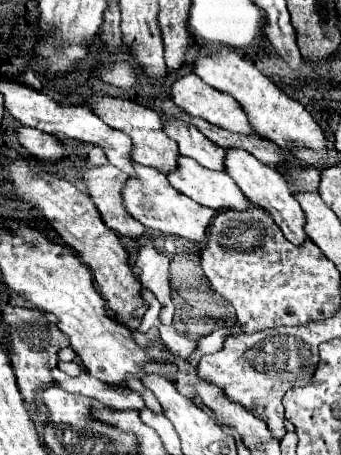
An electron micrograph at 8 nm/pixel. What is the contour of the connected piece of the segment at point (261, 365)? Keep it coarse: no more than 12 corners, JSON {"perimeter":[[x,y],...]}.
{"perimeter":[[324,322],[300,326],[310,344],[280,348],[244,334],[198,364],[198,378],[284,438],[282,396],[318,366]]}

